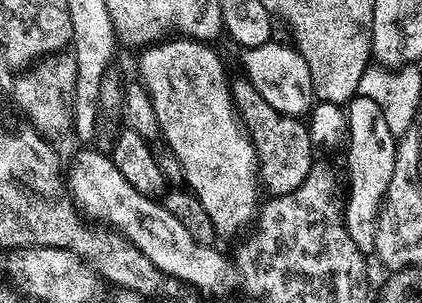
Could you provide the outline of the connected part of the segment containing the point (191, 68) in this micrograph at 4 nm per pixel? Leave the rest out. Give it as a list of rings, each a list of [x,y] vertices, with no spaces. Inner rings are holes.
[[[171,38],[154,42],[142,51],[145,53],[137,60],[137,68],[141,71],[139,80],[145,85],[154,106],[160,135],[165,135],[164,143],[175,152],[179,166],[182,167],[184,183],[188,190],[202,203],[216,235],[221,238],[233,236],[236,232],[243,231],[248,224],[250,227],[259,213],[259,201],[263,192],[259,187],[257,151],[254,150],[253,140],[241,122],[233,100],[231,76],[225,73],[225,64],[213,49],[216,47],[200,40],[169,39]]]

